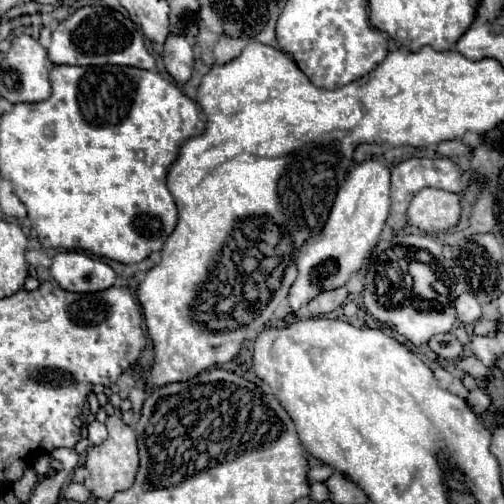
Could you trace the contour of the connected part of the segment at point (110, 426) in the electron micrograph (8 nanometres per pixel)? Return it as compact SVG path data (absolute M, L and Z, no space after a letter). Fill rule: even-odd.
M107 416L107 440L99 446L89 448L87 458L85 458L85 468L89 472L87 486L91 488L91 494L101 498L101 500L111 500L115 492L127 490L135 482L135 472L139 468L139 456L137 456L137 440L135 440L135 430L127 426L119 416Z

